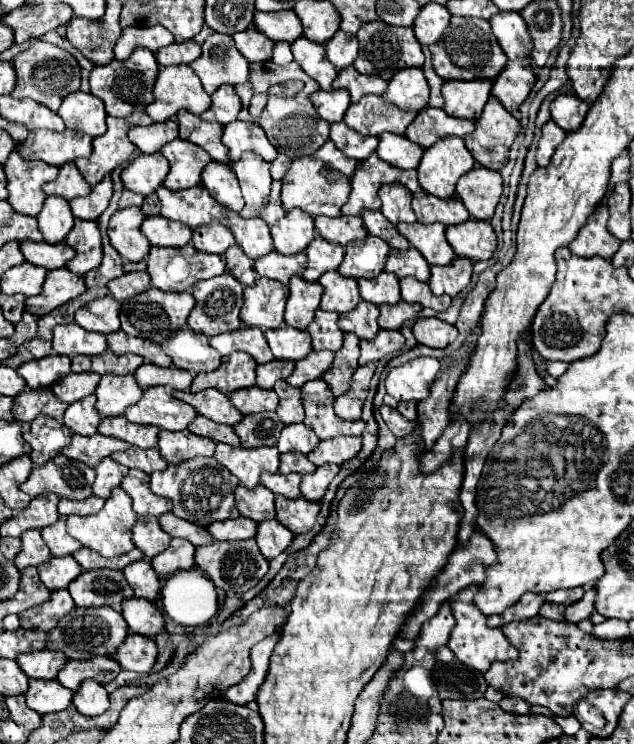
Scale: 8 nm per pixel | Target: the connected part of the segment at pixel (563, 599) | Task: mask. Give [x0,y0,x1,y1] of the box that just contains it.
[544,587,584,605]

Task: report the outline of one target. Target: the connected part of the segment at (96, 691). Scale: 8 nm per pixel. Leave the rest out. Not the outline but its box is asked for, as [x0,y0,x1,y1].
[72,679,110,717]

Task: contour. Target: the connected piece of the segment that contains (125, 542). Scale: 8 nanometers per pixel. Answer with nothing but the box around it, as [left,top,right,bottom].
[66,487,136,557]

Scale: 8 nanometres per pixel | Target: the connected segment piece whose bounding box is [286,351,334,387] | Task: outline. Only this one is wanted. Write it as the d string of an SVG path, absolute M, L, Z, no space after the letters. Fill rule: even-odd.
M312 351L308 357L296 361L292 375L286 379L294 387L302 387L306 381L318 379L330 367L334 353L332 351Z

